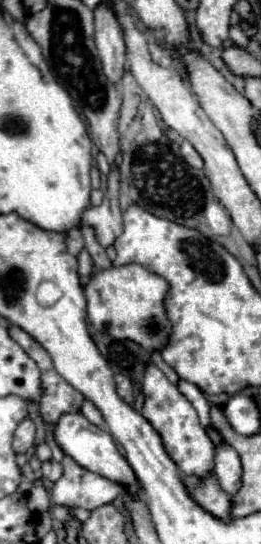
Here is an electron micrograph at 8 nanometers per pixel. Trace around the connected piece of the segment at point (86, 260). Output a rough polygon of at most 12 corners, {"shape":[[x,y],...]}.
{"shape":[[83,249],[79,259],[79,279],[87,285],[93,271],[91,255]]}

